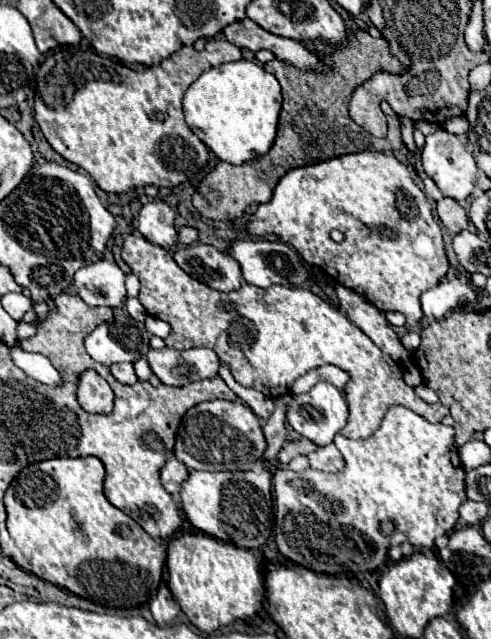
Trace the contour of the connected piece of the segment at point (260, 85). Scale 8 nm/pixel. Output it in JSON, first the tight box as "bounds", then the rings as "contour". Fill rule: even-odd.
{"bounds":[184,61,282,165],"contour":[[[234,61],[204,71],[184,95],[184,117],[200,141],[222,161],[240,165],[270,151],[282,105],[280,83],[260,63]]]}

